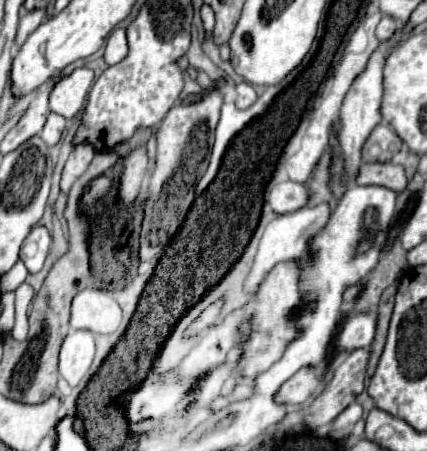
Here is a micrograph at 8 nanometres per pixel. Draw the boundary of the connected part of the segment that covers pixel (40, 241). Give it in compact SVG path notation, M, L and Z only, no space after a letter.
M34 227L34 231L26 237L26 241L22 243L20 249L20 259L24 261L26 269L30 273L38 273L44 265L44 259L50 251L50 235L46 231L46 227Z

